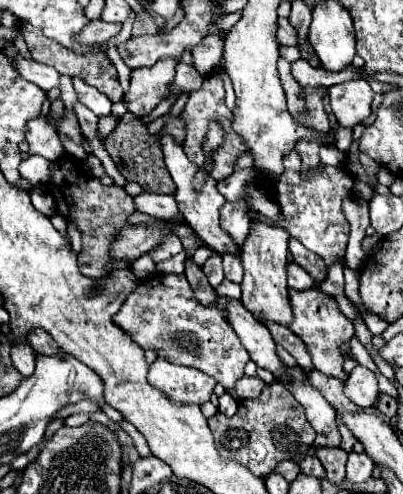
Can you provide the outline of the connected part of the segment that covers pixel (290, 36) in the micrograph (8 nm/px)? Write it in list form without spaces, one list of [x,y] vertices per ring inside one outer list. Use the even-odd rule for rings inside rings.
[[[279,19],[279,29],[277,29],[277,39],[281,45],[297,45],[299,37],[295,33],[295,27],[291,27],[289,19]]]

